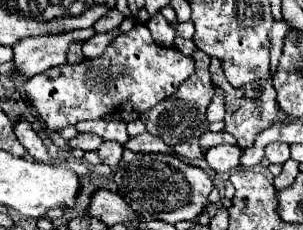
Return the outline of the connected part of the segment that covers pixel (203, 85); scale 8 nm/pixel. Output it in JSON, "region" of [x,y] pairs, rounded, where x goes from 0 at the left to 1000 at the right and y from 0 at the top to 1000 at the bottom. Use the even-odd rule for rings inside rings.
{"region":[[[647,217],[634,248],[647,270],[647,313],[620,348],[607,348],[607,365],[594,365],[594,383],[554,435],[535,435],[535,452],[502,461],[502,478],[462,504],[462,522],[482,548],[482,574],[495,574],[502,591],[528,591],[554,635],[581,635],[594,617],[640,626],[660,609],[673,574],[686,574],[693,548],[680,522],[680,470],[706,417],[706,374],[693,357],[693,313],[686,313],[693,243]]]}

